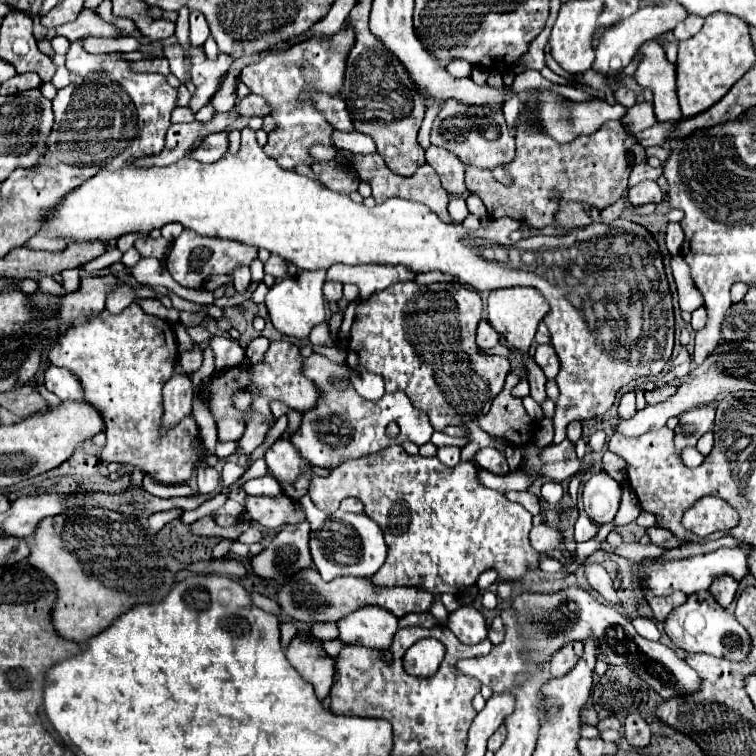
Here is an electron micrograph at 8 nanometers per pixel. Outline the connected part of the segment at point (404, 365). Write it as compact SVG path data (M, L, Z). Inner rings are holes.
M399 282L375 292L373 298L359 302L351 336L347 342L347 366L351 370L367 370L381 374L387 392L403 390L415 408L423 410L435 430L443 430L449 424L465 424L477 420L491 408L491 400L501 392L505 376L509 374L509 362L501 356L483 356L475 346L475 326L481 320L481 296L463 284L417 284Z

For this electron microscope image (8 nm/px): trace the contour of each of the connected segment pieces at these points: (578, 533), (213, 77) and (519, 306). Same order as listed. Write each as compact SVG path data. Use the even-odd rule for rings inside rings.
M581 514L575 522L575 542L591 540L597 534L597 530L599 530L599 526L593 524L585 514Z
M203 48L189 50L189 64L191 64L189 72L191 72L191 80L197 88L191 98L191 104L189 104L189 108L193 112L199 112L211 100L211 96L219 88L219 80L227 74L231 62L233 62L233 58L225 56L223 52L219 52L219 56L215 60L209 60L205 56Z
M513 286L513 288L501 288L501 290L493 290L489 300L487 300L487 320L489 324L495 328L501 336L505 336L505 340L511 346L519 346L519 352L529 352L531 343L535 337L537 324L547 316L549 312L549 304L547 300L541 296L541 292L537 292L535 288L525 288L525 286Z

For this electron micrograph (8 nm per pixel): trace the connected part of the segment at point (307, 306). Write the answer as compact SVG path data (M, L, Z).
M303 270L295 276L287 276L287 278L279 280L265 298L265 306L269 312L271 324L285 336L307 338L311 328L325 320L325 300L323 300L323 292L321 292L323 282L325 282L325 270L313 270L313 272Z

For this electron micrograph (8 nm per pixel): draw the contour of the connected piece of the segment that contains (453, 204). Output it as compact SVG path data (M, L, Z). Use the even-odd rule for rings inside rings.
M459 196L451 198L451 202L449 202L449 214L451 214L451 218L453 218L455 222L463 222L463 220L469 216L469 210L467 210L465 200L459 198Z

